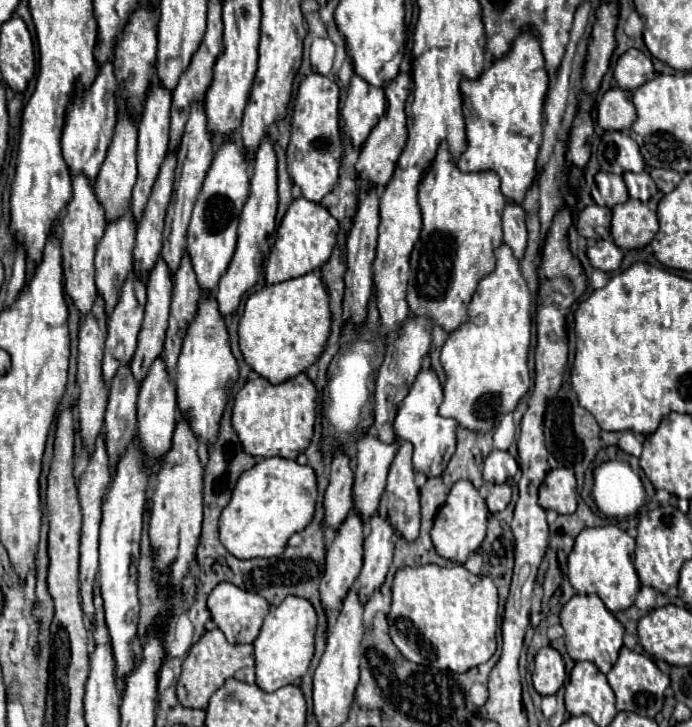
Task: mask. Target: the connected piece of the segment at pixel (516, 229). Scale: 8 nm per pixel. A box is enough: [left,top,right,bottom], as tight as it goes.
[504,203,526,261]

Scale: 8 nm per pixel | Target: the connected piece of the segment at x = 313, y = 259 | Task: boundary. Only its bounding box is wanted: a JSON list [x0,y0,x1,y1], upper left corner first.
[266,197,338,283]

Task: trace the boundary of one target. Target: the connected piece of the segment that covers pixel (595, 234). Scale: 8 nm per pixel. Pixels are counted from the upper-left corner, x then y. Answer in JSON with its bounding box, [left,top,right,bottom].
[578,205,612,239]

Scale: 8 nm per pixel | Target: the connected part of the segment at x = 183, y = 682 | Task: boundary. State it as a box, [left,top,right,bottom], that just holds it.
[176,629,254,709]

